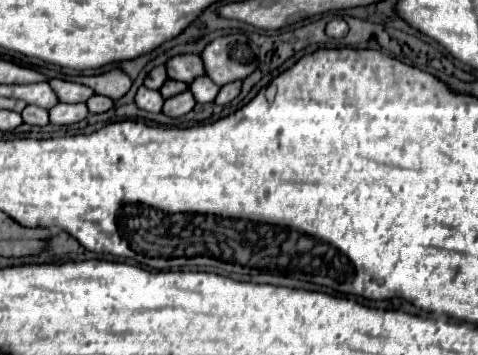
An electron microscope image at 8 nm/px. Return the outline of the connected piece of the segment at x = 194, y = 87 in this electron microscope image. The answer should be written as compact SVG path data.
M204 76L204 78L196 78L188 88L190 88L190 92L194 94L196 102L200 102L200 104L212 102L212 100L216 98L218 90L220 90L214 82L210 82L210 78L208 78L208 76Z

